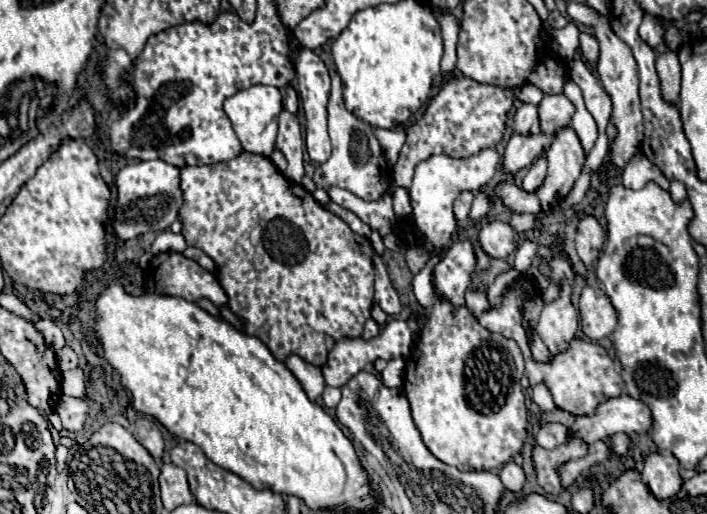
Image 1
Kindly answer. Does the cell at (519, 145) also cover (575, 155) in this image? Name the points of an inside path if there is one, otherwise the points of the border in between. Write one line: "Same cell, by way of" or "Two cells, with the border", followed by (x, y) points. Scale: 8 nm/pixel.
Two cells, with the border (543, 156), (544, 151), (547, 148), (549, 148), (549, 146), (551, 146), (551, 144), (553, 143), (553, 140), (556, 139), (556, 130)

